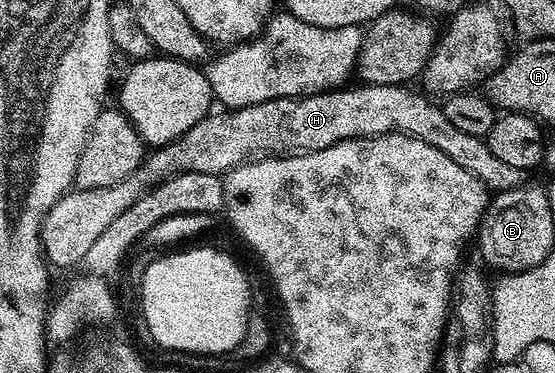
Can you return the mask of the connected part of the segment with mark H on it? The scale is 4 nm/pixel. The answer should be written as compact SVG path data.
M358 83L358 88L342 86L328 92L315 92L312 96L288 96L287 98L275 98L271 102L259 102L255 106L243 106L236 110L217 110L205 116L191 130L187 130L170 144L154 147L141 161L141 165L127 178L123 178L114 185L102 188L79 188L74 187L51 206L46 214L45 221L41 223L41 250L50 265L54 269L69 268L72 264L80 265L84 261L87 250L91 250L95 238L138 200L144 192L149 191L155 184L173 176L176 172L216 172L223 174L230 168L245 163L250 158L261 158L267 156L284 156L299 152L314 152L315 150L327 150L327 146L335 146L344 140L362 140L364 136L388 136L391 132L403 132L407 136L414 136L427 146L435 146L435 150L443 150L451 162L463 166L467 174L475 174L483 182L490 193L496 194L522 187L522 169L510 166L509 163L495 158L491 154L488 139L466 134L465 131L457 129L447 118L444 107L436 104L436 99L430 98L424 91L412 92L412 87L404 84L367 84Z

